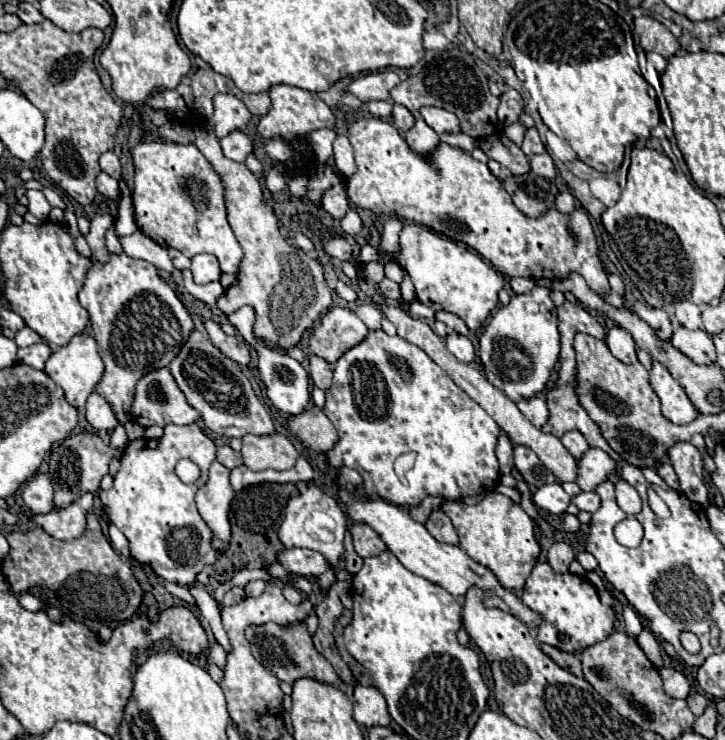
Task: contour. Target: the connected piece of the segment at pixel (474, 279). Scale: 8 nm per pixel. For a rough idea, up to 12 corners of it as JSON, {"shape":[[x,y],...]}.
{"shape":[[407,223],[395,261],[417,299],[479,331],[503,275],[477,251]]}

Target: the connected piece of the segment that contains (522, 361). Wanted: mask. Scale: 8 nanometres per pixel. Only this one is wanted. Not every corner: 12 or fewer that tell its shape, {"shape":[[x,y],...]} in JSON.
{"shape":[[549,287],[493,315],[485,377],[515,403],[543,391],[561,335]]}

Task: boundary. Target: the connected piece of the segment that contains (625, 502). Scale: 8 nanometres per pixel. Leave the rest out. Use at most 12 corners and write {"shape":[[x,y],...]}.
{"shape":[[623,479],[615,481],[617,505],[637,515],[639,493]]}

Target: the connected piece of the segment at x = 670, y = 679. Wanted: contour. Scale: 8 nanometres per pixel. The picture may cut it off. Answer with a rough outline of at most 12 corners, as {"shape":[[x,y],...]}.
{"shape":[[659,669],[667,695],[687,699],[691,685],[675,669]]}

